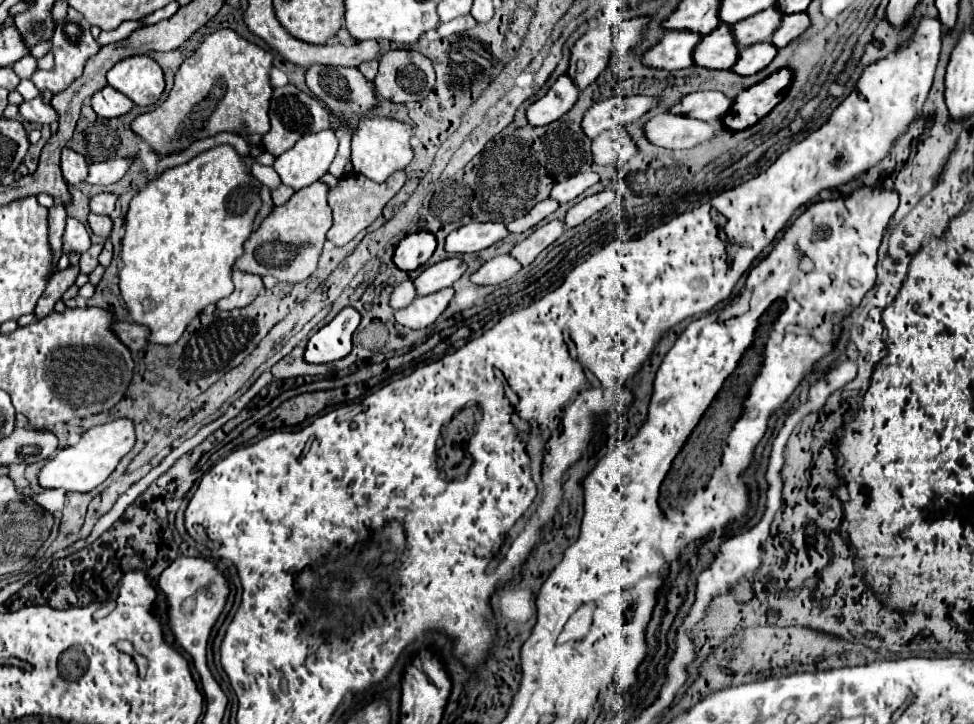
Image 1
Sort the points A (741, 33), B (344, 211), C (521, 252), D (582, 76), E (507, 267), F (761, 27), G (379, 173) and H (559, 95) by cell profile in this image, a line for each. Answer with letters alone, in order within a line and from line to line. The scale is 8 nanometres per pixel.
A F
B
C
D
E
G
H

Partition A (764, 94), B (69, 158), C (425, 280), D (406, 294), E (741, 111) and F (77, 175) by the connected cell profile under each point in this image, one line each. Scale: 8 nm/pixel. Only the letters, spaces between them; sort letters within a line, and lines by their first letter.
A E
B F
C
D

